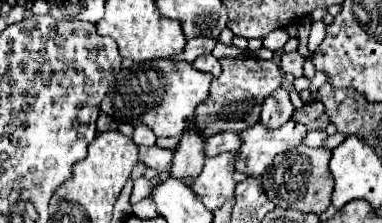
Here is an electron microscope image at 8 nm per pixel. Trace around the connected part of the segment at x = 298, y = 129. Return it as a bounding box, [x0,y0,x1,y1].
[236,120,306,178]

